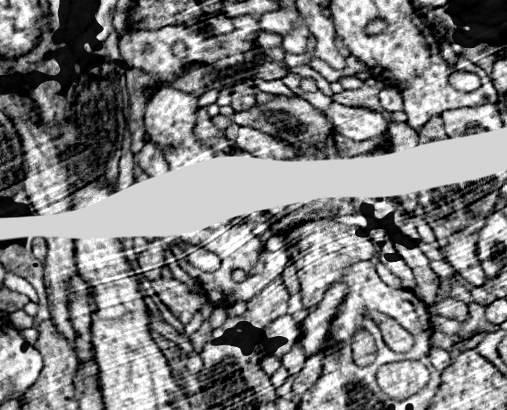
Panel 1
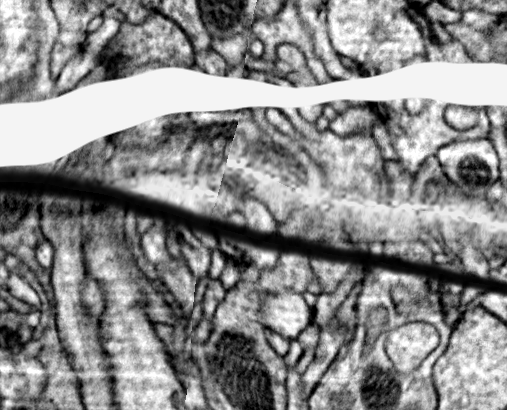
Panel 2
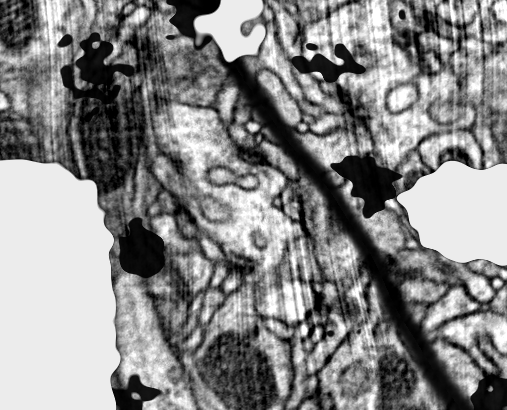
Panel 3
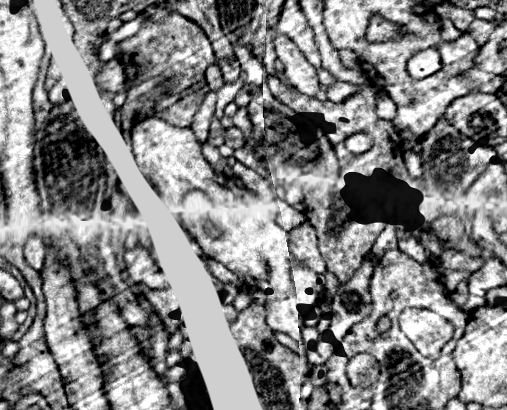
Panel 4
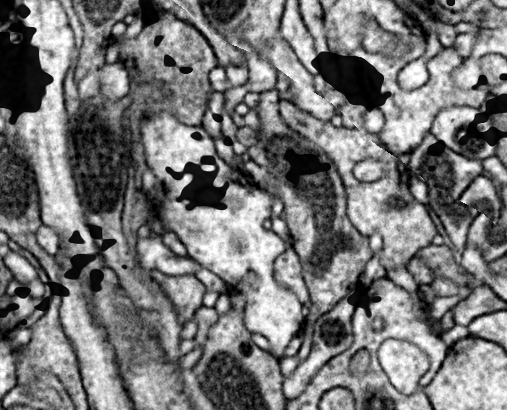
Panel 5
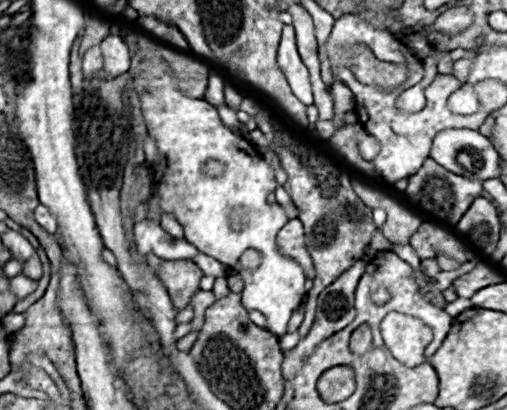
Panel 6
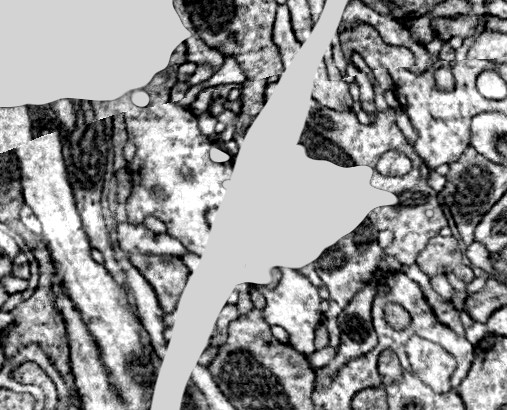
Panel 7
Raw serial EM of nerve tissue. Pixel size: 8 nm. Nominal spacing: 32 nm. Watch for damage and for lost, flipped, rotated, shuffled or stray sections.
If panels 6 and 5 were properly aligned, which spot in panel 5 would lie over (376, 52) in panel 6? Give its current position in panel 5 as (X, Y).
(382, 22)

